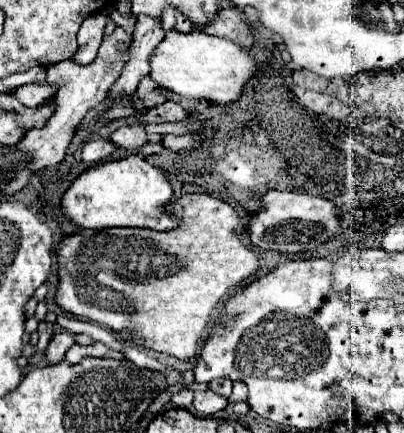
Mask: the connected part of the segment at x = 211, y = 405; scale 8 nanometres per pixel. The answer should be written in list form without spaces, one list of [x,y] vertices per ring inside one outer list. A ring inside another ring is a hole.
[[[210,388],[204,392],[194,392],[194,408],[198,416],[214,416],[216,412],[224,410],[228,404],[228,400],[216,392],[212,392]]]

